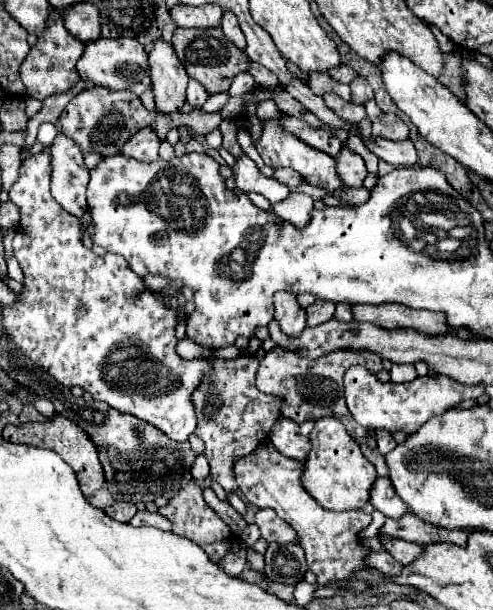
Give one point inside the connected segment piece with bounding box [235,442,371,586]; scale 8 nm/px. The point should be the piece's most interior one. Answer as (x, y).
(268, 480)

